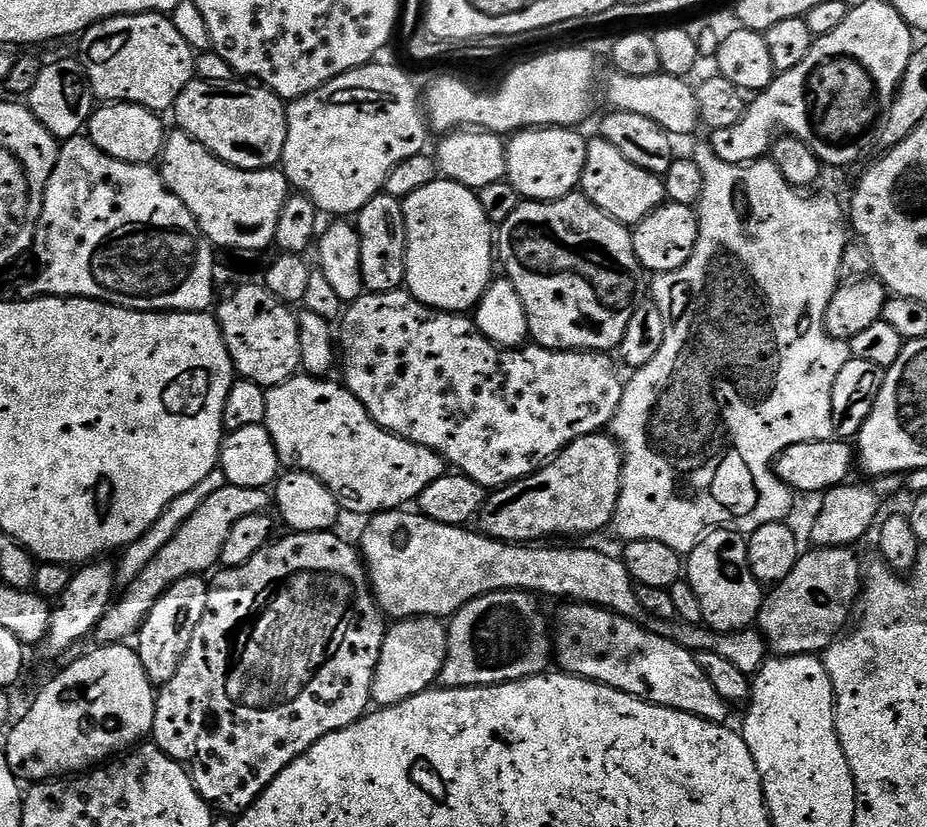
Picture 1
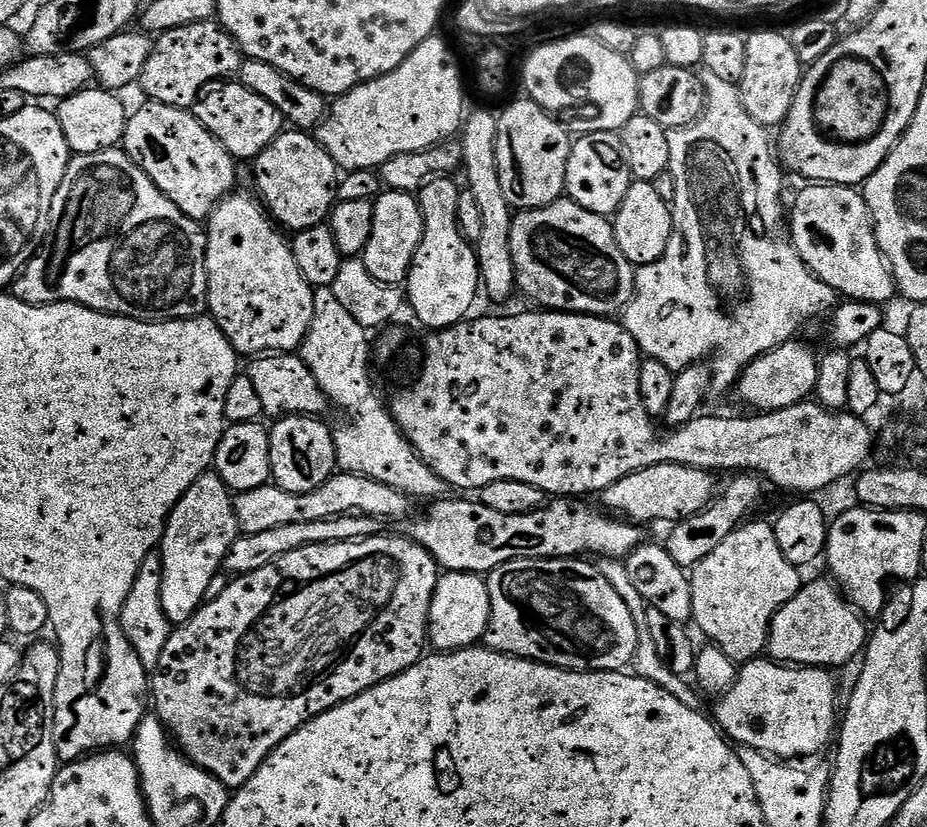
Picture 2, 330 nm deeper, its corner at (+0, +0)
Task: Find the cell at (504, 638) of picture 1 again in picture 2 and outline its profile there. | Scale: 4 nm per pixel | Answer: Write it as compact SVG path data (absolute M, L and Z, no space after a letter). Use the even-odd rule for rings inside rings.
M553 558L551 560L511 560L498 566L493 572L487 573L488 589L490 590L490 622L483 638L483 643L494 652L504 652L508 656L520 656L524 660L536 660L540 664L553 664L556 668L569 668L572 672L619 672L627 669L628 663L636 656L636 647L642 640L642 629L634 626L634 618L630 610L626 610L626 602L606 582L595 563L587 564L584 558Z

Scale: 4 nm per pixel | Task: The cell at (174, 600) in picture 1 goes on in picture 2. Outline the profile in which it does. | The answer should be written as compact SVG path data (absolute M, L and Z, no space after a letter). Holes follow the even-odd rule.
M204 472L174 506L164 528L164 537L158 545L158 555L162 562L162 610L166 610L166 618L172 625L184 624L209 599L214 578L221 575L226 554L241 532L233 493L224 485L224 479L217 472Z

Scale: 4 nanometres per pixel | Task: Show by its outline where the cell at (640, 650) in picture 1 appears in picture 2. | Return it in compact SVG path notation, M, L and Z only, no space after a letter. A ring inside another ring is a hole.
M771 658L739 665L736 680L716 704L715 723L729 741L785 762L812 756L831 745L838 728L836 680L826 668L789 666Z

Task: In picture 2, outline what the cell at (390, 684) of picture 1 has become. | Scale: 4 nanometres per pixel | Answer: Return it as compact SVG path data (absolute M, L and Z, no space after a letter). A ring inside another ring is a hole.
M444 572L434 590L428 615L428 640L437 653L457 652L460 648L470 648L483 641L490 622L490 590L483 575L474 572Z

